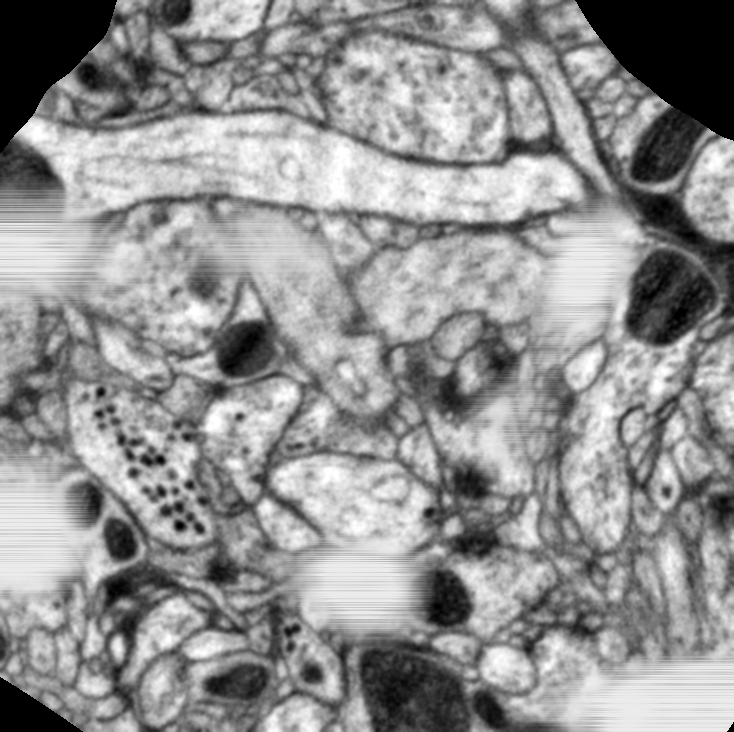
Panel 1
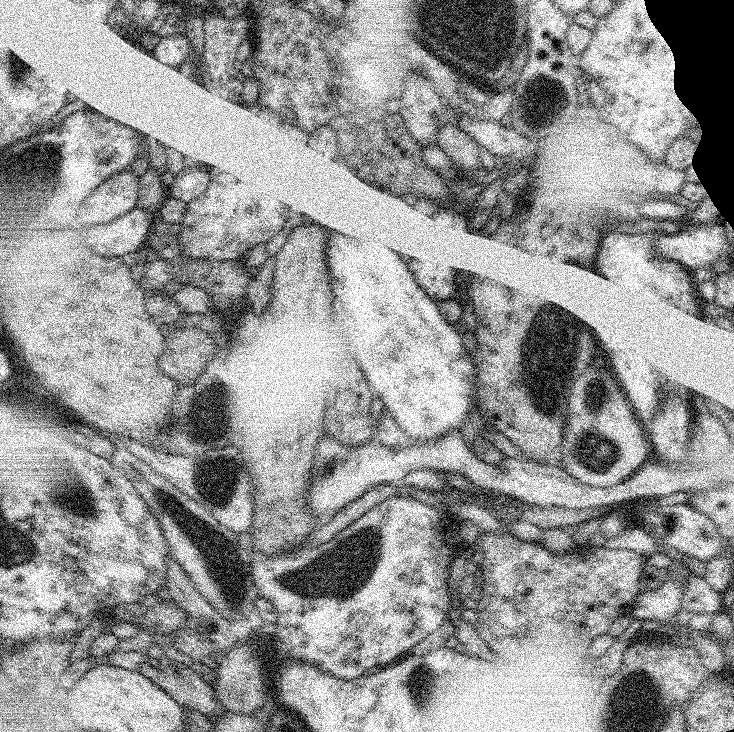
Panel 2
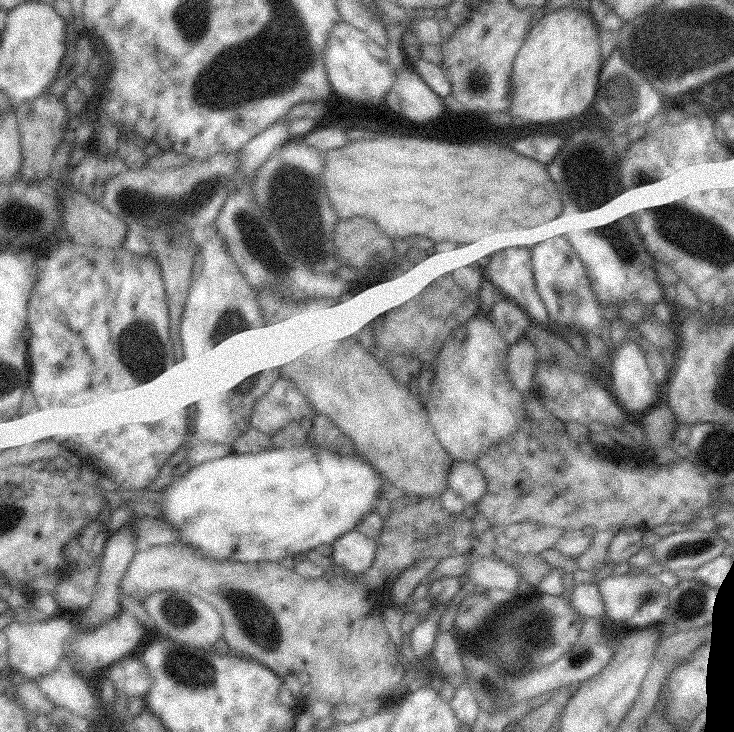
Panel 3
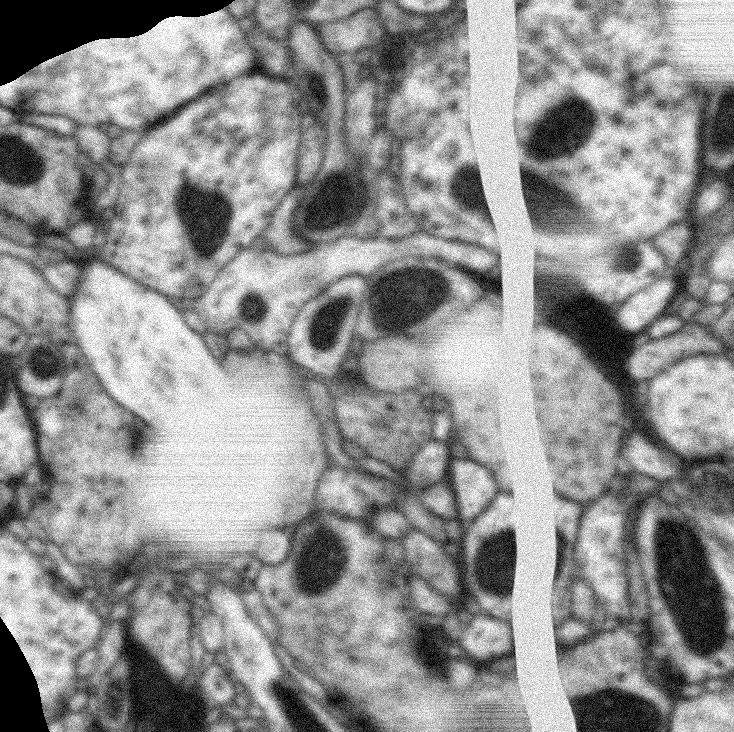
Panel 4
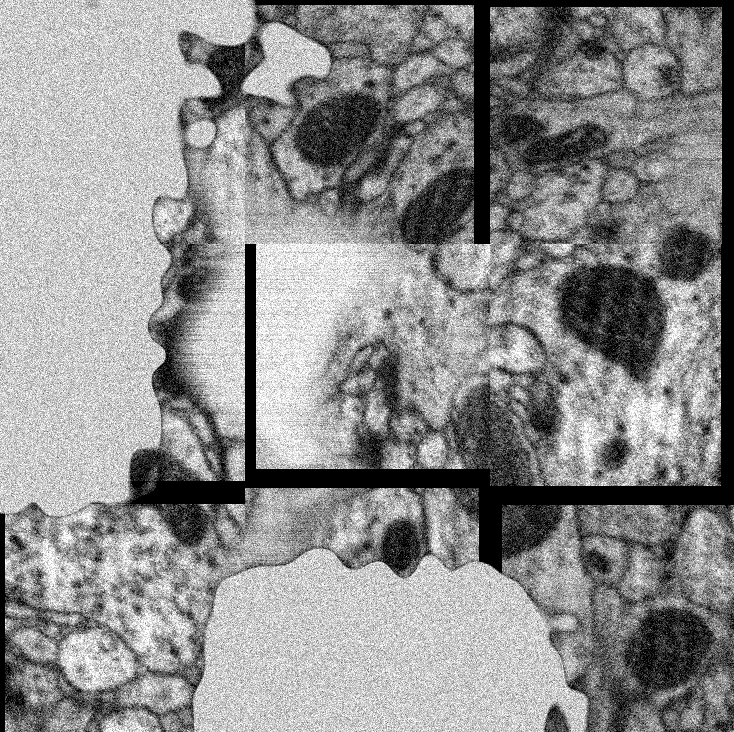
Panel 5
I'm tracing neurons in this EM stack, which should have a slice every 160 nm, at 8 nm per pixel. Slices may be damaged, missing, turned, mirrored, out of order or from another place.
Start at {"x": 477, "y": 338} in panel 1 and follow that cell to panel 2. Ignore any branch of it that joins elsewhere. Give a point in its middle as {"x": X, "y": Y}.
{"x": 186, "y": 354}

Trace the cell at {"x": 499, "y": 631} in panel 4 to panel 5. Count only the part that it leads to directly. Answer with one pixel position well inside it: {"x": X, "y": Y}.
{"x": 421, "y": 101}

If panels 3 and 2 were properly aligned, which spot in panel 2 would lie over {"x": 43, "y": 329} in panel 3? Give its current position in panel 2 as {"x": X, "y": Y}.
{"x": 368, "y": 667}

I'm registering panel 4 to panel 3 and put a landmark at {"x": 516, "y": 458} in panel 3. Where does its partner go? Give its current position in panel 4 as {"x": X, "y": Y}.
{"x": 341, "y": 567}

